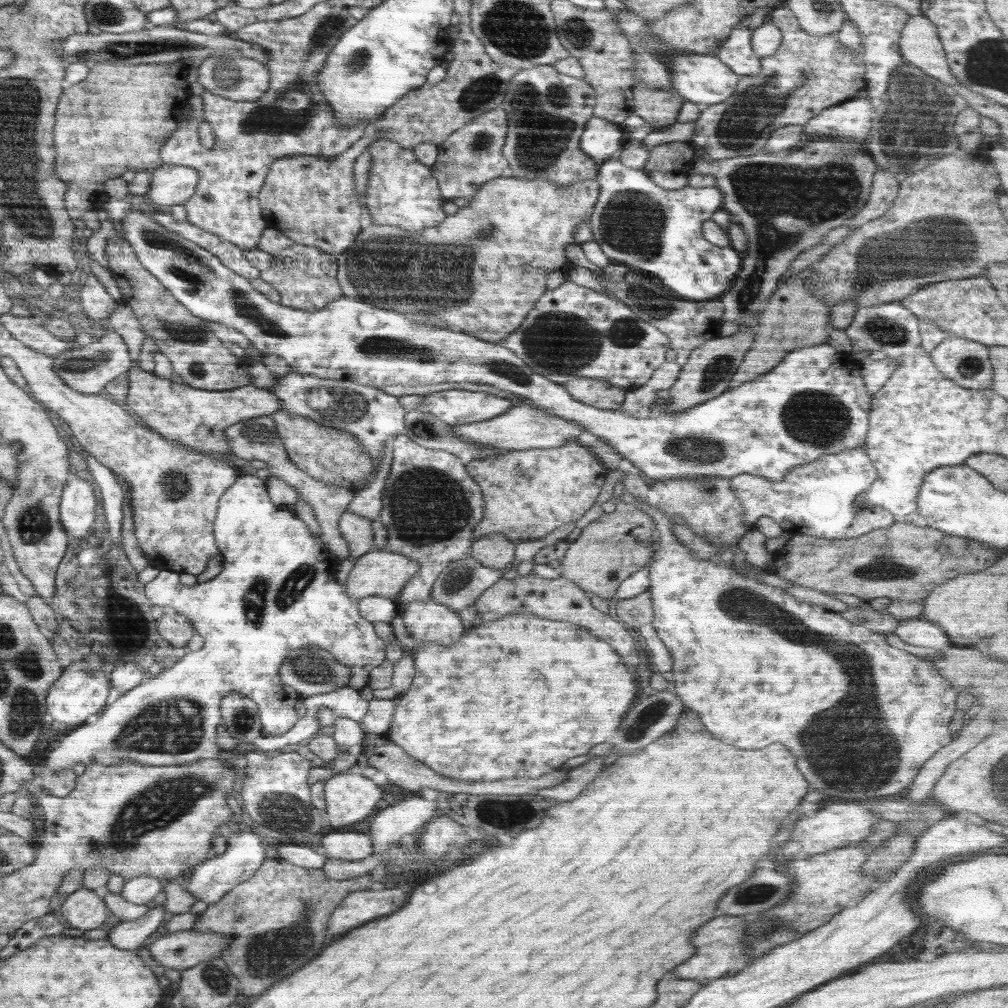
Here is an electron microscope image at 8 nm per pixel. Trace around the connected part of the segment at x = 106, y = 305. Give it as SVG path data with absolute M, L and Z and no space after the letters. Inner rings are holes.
M89 274L81 289L80 308L84 308L84 312L94 320L109 318L110 314L115 311L114 308L118 307L118 301L108 295L104 285L94 274Z

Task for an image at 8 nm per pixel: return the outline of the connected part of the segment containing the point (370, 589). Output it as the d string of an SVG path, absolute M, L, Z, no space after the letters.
M374 548L374 550L367 552L356 559L356 563L350 570L344 585L346 587L347 595L358 601L368 596L382 596L384 598L395 599L402 588L404 588L406 581L410 580L410 577L414 576L419 568L419 562L416 562L403 554Z

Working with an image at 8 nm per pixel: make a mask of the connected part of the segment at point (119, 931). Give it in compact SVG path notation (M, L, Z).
M161 897L150 905L149 911L142 918L120 922L108 930L107 940L120 950L137 951L158 926L163 926L161 922L164 920L165 912L163 897Z

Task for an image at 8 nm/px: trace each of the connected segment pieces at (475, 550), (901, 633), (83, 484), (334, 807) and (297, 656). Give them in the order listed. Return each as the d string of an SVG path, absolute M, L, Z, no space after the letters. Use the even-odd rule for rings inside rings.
M487 534L474 540L469 556L488 568L508 568L515 560L515 544L505 534Z
M922 616L900 621L893 633L897 634L898 638L906 644L920 646L920 648L932 648L936 652L951 646L949 636L944 632L944 628Z
M73 474L62 495L59 514L63 527L74 538L86 536L96 519L96 496L88 480Z
M348 771L336 773L324 783L324 797L327 806L327 813L330 817L328 826L348 826L354 822L364 820L374 812L378 802L382 800L383 786L378 786L371 778L361 774L353 774Z
M307 645L286 656L279 674L284 685L294 689L299 697L306 698L348 688L352 673L348 667L340 665L328 650Z

